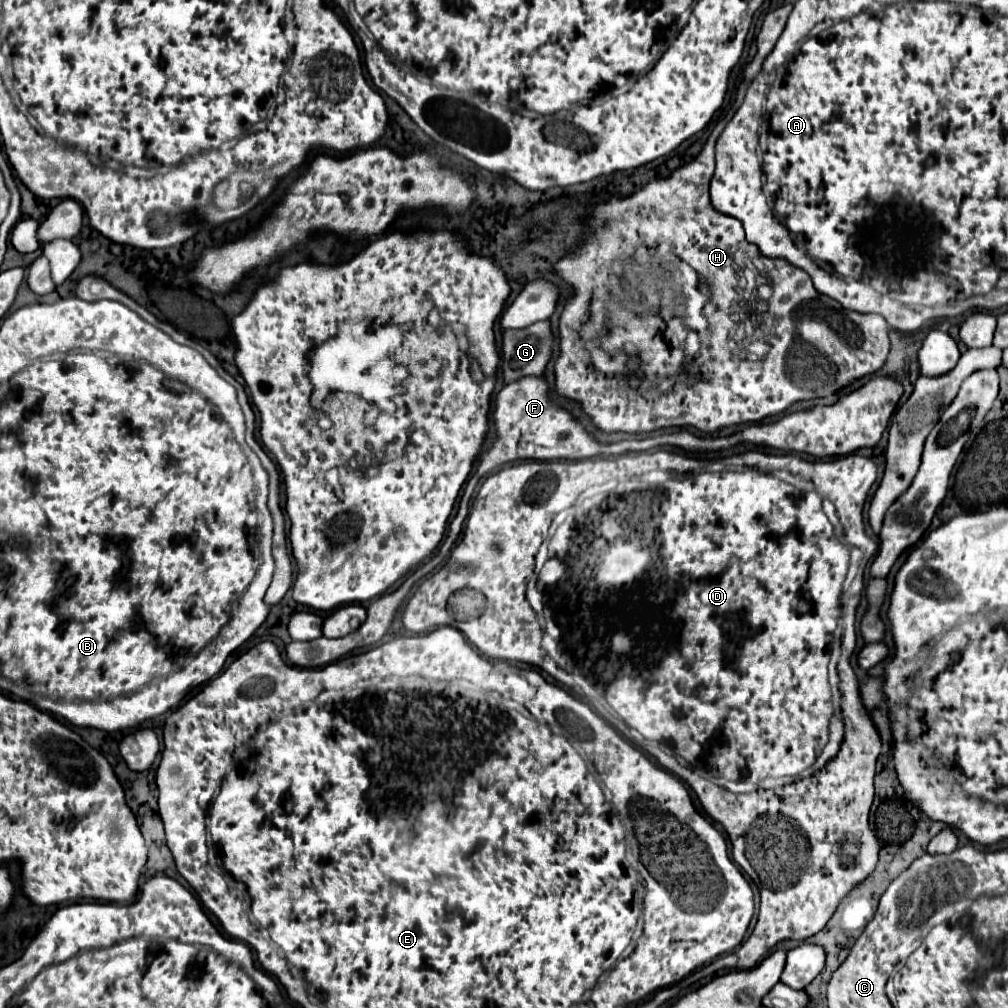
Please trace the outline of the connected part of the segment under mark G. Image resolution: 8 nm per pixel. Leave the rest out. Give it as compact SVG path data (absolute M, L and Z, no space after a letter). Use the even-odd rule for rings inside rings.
M540 321L518 331L506 331L502 343L500 371L504 381L516 381L524 375L542 375L552 359L554 333L550 321Z

